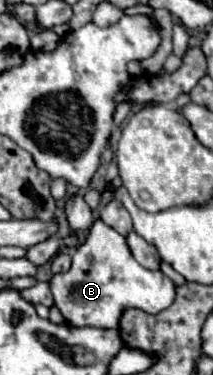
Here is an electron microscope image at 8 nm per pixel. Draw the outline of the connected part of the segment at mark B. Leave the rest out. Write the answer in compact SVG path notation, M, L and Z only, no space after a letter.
M97 219L87 239L77 247L69 271L53 275L51 291L55 297L55 307L61 311L65 321L73 327L101 327L117 329L119 317L127 308L138 308L148 314L158 314L167 309L175 299L173 281L161 271L149 271L141 267L131 255L127 241L115 229L107 227Z

